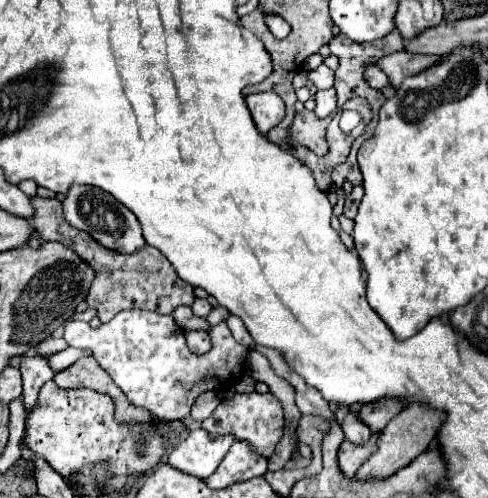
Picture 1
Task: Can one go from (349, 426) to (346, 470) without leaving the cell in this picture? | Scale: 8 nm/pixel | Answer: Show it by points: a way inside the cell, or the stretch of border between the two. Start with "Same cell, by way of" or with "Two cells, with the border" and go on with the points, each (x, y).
Two cells, with the border (344, 441), (347, 441), (351, 444), (355, 444), (356, 447), (363, 447), (365, 444), (369, 443), (369, 440), (372, 438), (372, 435)

